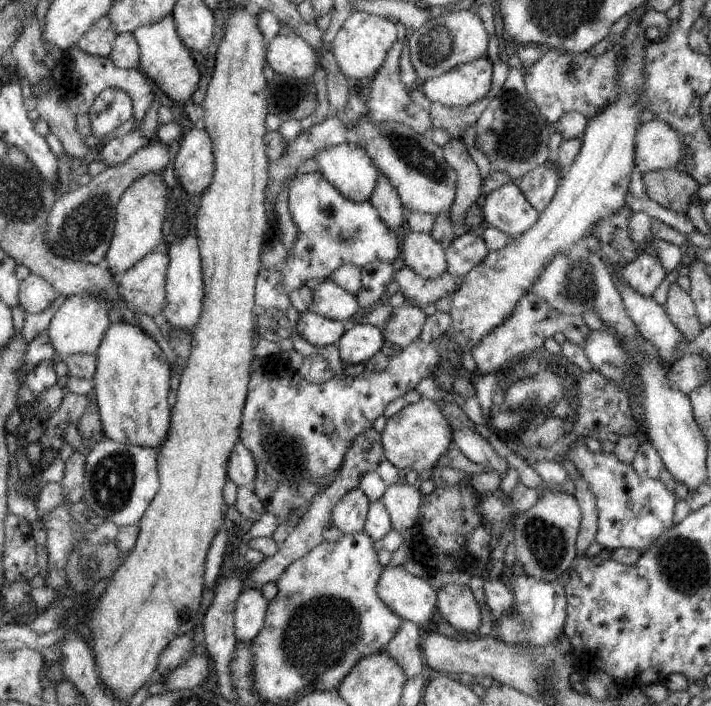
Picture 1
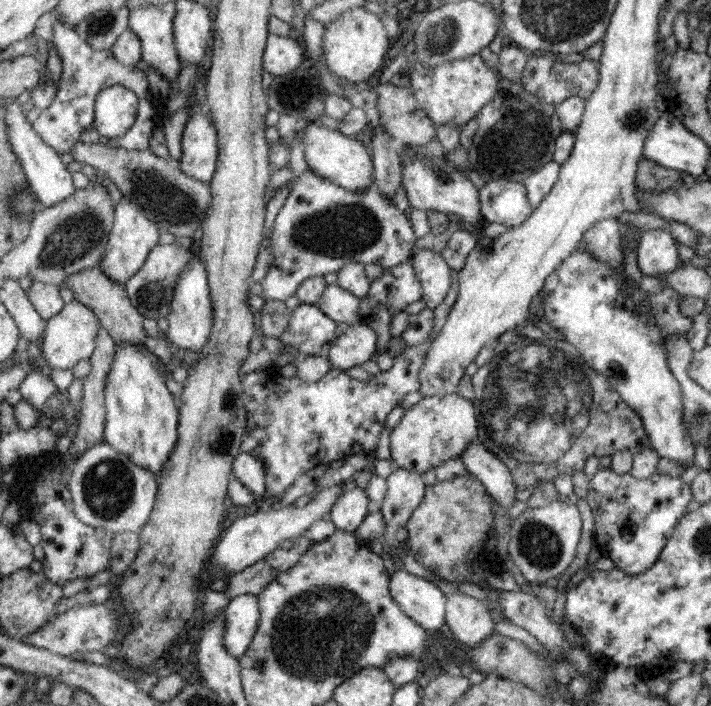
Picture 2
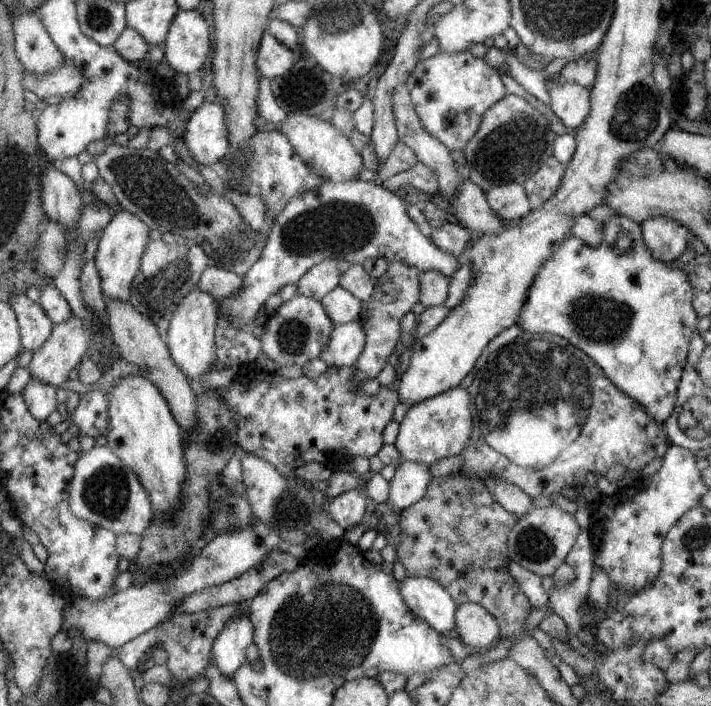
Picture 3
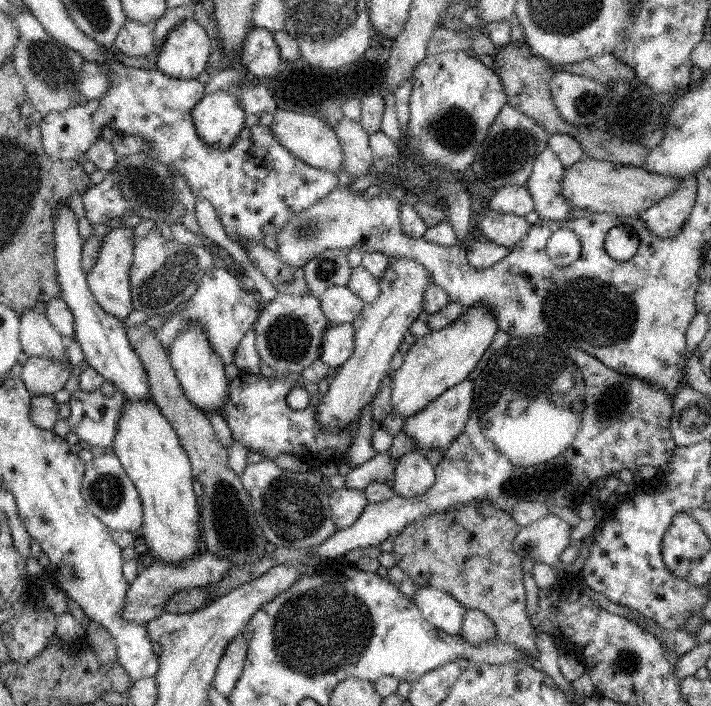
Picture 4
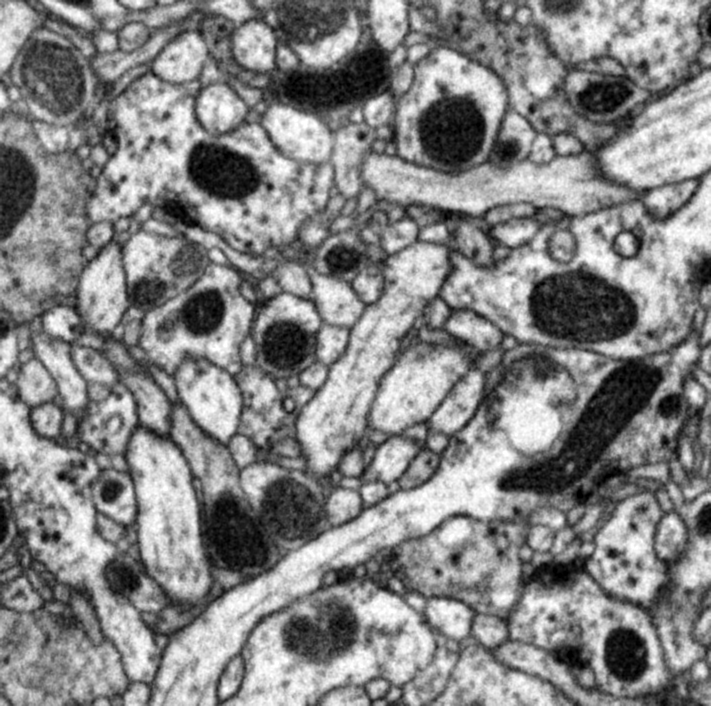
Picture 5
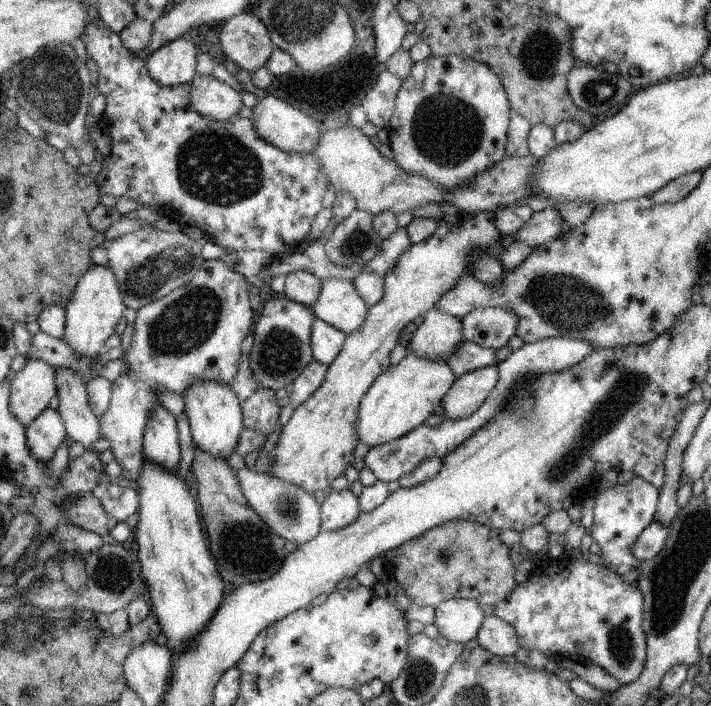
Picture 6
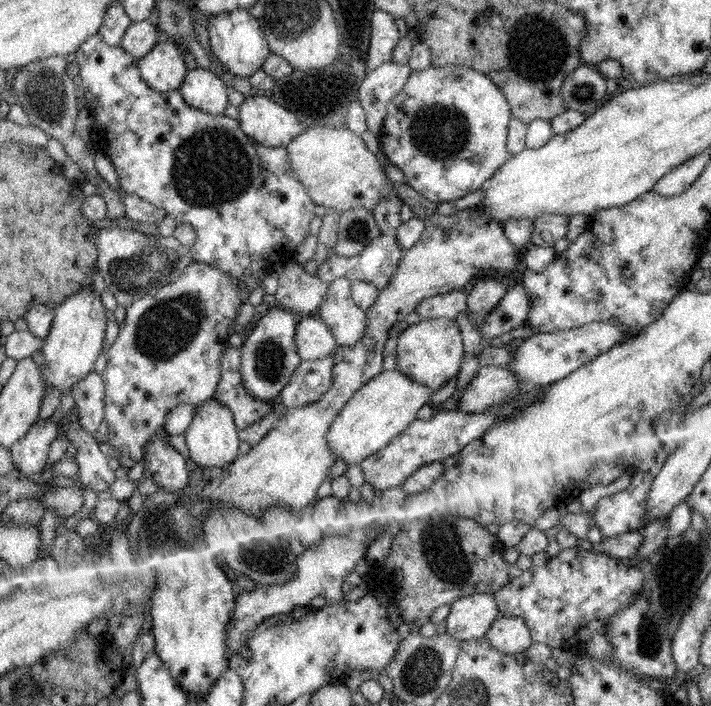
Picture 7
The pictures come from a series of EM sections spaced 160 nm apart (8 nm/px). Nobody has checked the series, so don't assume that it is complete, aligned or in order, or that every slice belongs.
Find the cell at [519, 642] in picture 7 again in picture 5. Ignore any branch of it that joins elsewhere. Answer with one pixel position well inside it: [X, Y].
[491, 631]

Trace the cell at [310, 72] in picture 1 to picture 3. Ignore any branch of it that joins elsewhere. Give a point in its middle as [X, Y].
[275, 59]

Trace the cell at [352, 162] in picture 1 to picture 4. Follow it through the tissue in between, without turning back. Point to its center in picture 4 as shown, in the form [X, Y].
[307, 137]

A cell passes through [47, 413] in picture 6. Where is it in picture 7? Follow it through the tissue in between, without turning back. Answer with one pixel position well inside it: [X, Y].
[31, 455]

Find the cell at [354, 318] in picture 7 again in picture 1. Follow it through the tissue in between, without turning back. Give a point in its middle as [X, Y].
[331, 300]

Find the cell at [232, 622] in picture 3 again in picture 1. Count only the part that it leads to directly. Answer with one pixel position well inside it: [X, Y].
[251, 611]

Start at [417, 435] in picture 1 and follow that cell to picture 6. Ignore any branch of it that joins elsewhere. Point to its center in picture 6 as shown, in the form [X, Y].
[470, 392]

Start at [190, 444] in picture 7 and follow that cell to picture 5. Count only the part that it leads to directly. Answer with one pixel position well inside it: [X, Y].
[217, 402]

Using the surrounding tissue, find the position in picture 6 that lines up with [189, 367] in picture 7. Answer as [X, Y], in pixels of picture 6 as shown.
[194, 366]

